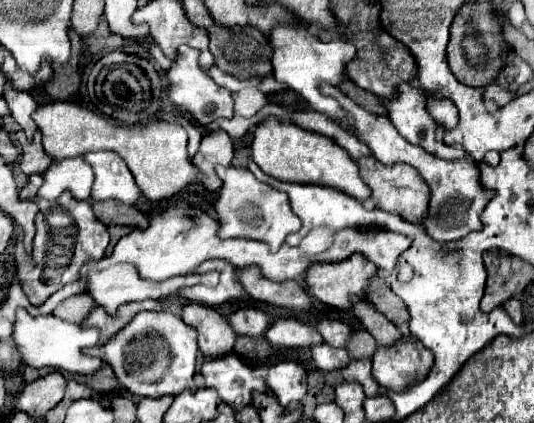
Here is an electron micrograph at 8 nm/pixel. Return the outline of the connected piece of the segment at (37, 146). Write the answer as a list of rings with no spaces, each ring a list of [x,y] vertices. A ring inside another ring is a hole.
[[[18,132],[18,144],[20,144],[20,170],[30,176],[30,174],[44,174],[44,170],[52,164],[52,158],[44,154],[42,142],[40,142],[40,132],[34,134],[32,140],[26,140],[24,132]]]

